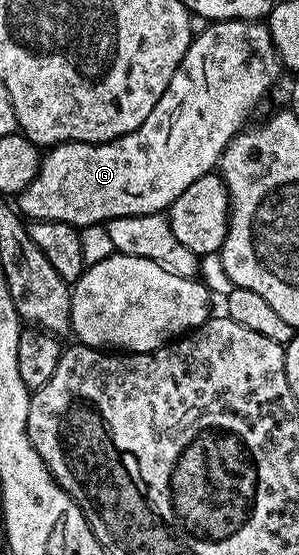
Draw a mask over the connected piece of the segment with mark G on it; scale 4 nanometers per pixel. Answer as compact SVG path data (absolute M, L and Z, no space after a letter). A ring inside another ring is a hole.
M222 19L210 22L205 30L194 34L192 45L187 49L187 53L183 53L183 61L179 61L179 69L175 69L175 77L171 77L171 85L167 85L163 97L159 97L159 105L155 105L155 109L151 109L147 121L143 121L143 125L139 125L139 129L135 129L118 139L112 139L110 143L58 143L56 147L48 148L44 152L41 168L35 181L31 181L31 185L27 185L23 194L16 196L16 210L29 221L34 219L63 221L78 229L96 223L106 224L110 219L118 219L119 217L168 212L169 206L175 201L175 197L179 197L179 193L185 192L190 185L195 185L195 181L199 181L199 177L210 174L220 164L221 154L225 152L229 142L237 136L238 131L246 126L245 118L256 109L257 102L276 85L280 75L283 75L281 58L273 44L268 22L248 19Z

